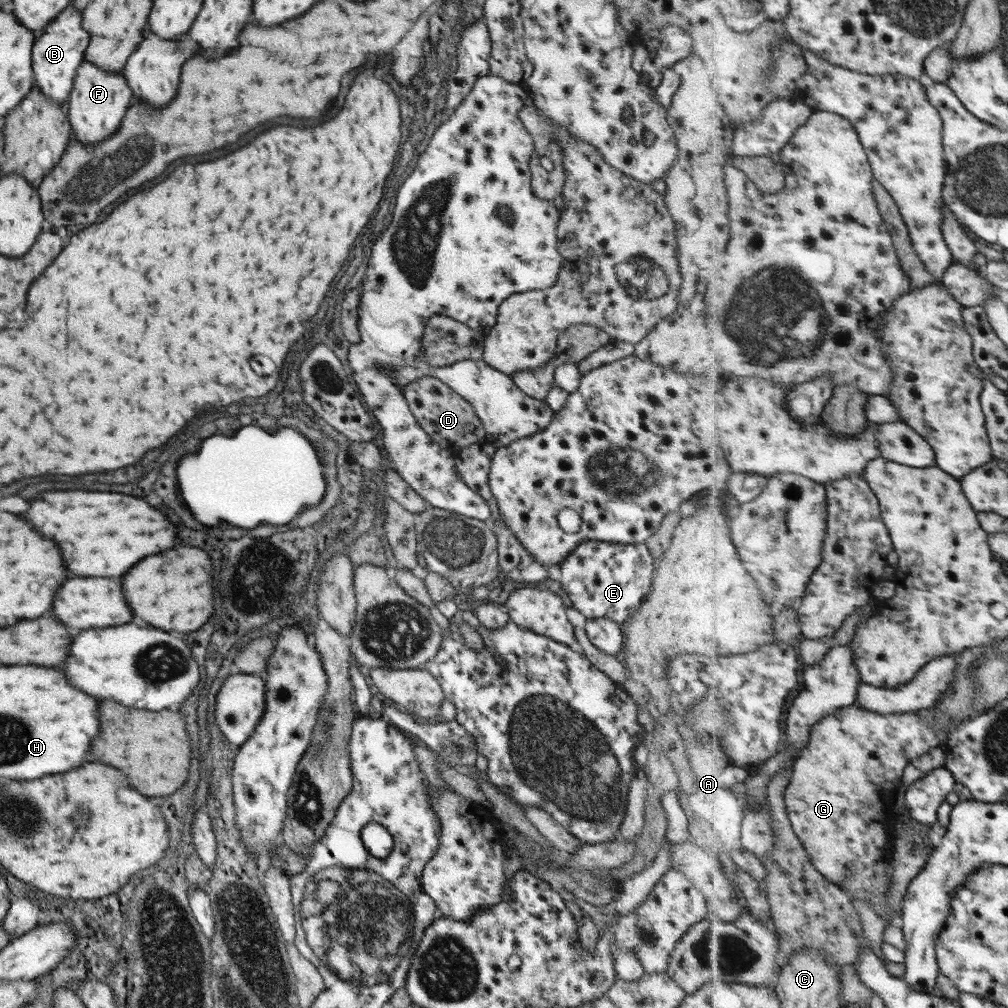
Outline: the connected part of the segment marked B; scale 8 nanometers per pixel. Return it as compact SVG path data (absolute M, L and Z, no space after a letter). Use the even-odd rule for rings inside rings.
M68 6L51 22L45 32L36 38L32 48L35 87L40 88L44 96L54 104L66 105L74 87L78 67L85 60L90 36L81 28L81 21L82 13L78 13L74 6Z

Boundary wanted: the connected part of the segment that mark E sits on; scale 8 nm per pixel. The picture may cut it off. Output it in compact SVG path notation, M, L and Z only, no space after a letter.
M586 541L560 564L560 583L572 606L587 619L608 617L622 626L640 607L652 584L656 560L646 543L616 544Z

